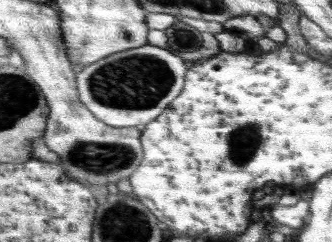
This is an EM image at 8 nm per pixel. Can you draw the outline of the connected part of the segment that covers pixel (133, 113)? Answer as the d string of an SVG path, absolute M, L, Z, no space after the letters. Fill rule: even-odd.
M154 44L106 56L75 73L78 98L100 121L110 127L142 127L158 118L185 86L186 62L173 51Z

